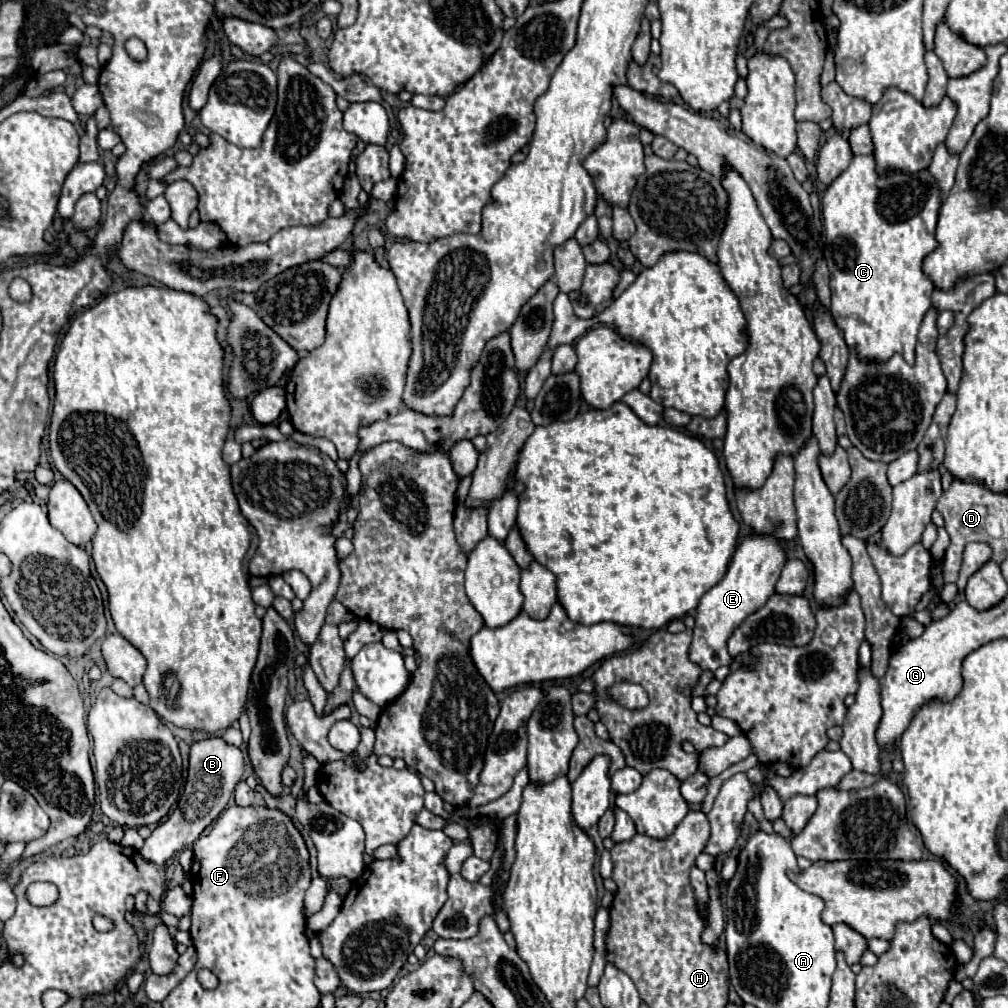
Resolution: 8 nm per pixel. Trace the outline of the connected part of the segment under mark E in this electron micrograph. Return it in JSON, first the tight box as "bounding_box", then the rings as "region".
{"bounding_box":[690,534,786,670],"region":[[[754,534],[748,536],[732,556],[724,578],[710,588],[698,608],[696,608],[696,624],[692,628],[692,644],[690,644],[690,660],[698,664],[702,670],[716,670],[720,666],[730,666],[732,656],[728,654],[726,642],[732,632],[744,622],[750,614],[766,604],[766,600],[774,594],[774,586],[780,578],[782,566],[786,564],[784,550],[780,548],[780,540],[770,534]]]}

